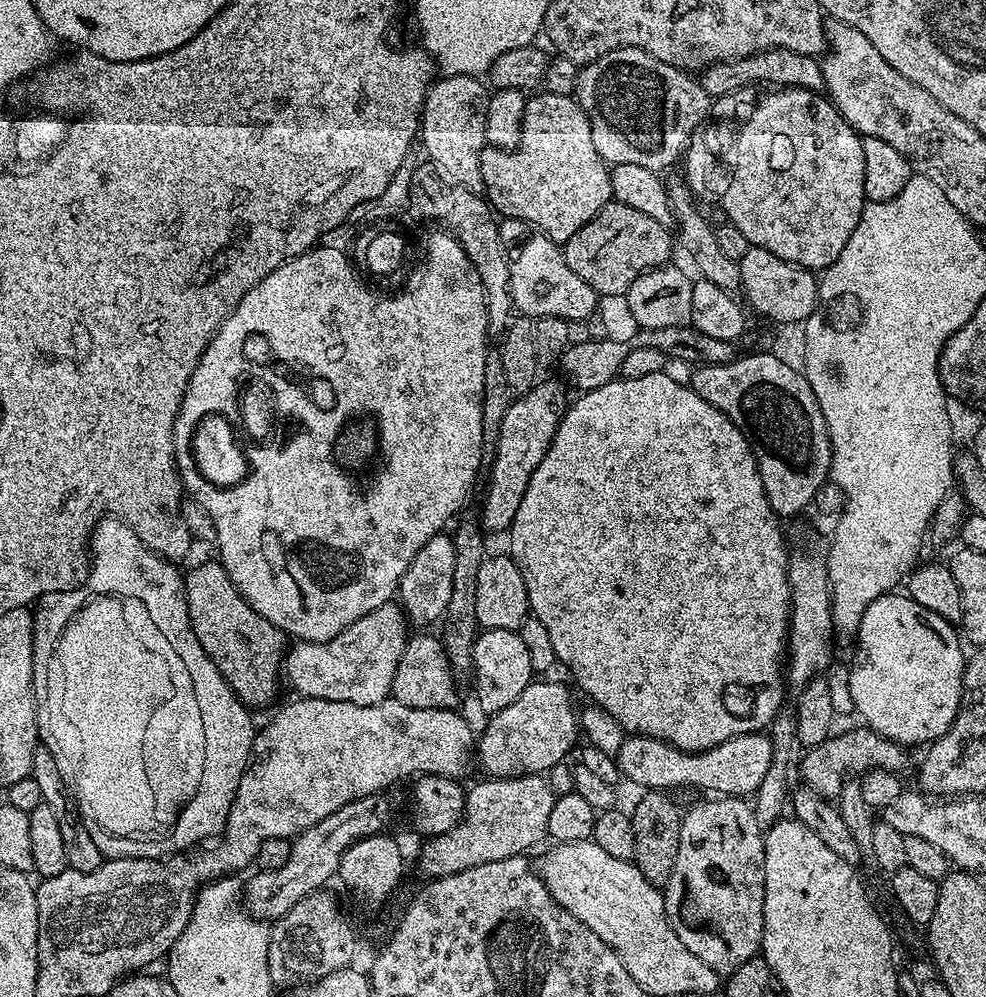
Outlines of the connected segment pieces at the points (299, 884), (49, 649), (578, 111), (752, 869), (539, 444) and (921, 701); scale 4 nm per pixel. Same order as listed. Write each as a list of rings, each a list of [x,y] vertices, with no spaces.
[[[387,795],[363,796],[354,802],[346,802],[334,814],[322,818],[322,822],[314,822],[305,832],[292,840],[290,859],[286,866],[273,872],[256,870],[249,878],[248,884],[242,888],[242,904],[248,915],[257,920],[275,922],[281,920],[302,898],[311,892],[321,891],[331,876],[337,875],[340,866],[340,856],[354,842],[367,836],[379,836],[392,820],[392,804]]]
[[[115,518],[102,519],[92,529],[90,567],[86,582],[70,592],[47,593],[46,598],[38,604],[40,616],[38,612],[32,618],[36,647],[32,655],[32,693],[36,699],[39,743],[50,750],[50,754],[54,754],[54,766],[58,766],[58,774],[62,774],[64,785],[74,797],[74,808],[79,819],[87,825],[90,838],[94,838],[94,846],[98,846],[108,858],[135,855],[143,860],[164,858],[171,852],[180,854],[219,837],[228,821],[230,806],[236,797],[238,782],[248,766],[252,741],[257,734],[257,729],[252,728],[253,713],[248,705],[236,697],[232,687],[225,684],[222,674],[216,671],[213,664],[208,663],[206,650],[202,650],[193,637],[190,618],[186,615],[184,585],[178,582],[178,572],[176,576],[173,566],[173,561],[157,556],[144,545],[143,539],[131,535],[121,521]]]
[[[541,91],[524,105],[524,121],[518,146],[507,152],[501,148],[485,146],[482,150],[483,195],[501,217],[531,224],[537,232],[551,240],[569,240],[590,218],[598,214],[612,200],[610,168],[594,147],[594,134],[586,114],[572,96],[559,96]]]
[[[726,795],[708,799],[712,800],[704,800],[701,804],[694,805],[689,812],[687,809],[683,813],[680,822],[680,837],[678,838],[678,858],[674,862],[674,870],[670,874],[667,884],[663,885],[662,891],[664,893],[664,905],[666,906],[668,921],[672,923],[674,934],[678,934],[678,938],[682,938],[682,946],[686,946],[686,950],[690,950],[690,954],[695,954],[696,957],[702,958],[702,962],[706,962],[706,966],[710,966],[710,970],[714,970],[721,978],[727,978],[731,976],[734,970],[738,970],[738,966],[757,959],[764,942],[765,829],[756,820],[753,805],[747,799]]]
[[[541,379],[525,396],[515,397],[506,410],[494,437],[496,453],[492,456],[488,489],[484,492],[484,505],[480,508],[480,516],[478,515],[479,523],[489,533],[504,534],[511,529],[514,514],[518,514],[518,506],[522,502],[522,494],[526,494],[526,486],[530,486],[530,478],[534,470],[538,470],[538,462],[546,458],[546,450],[552,445],[554,434],[561,418],[568,411],[569,403],[570,395],[558,381]]]
[[[889,594],[879,596],[870,606],[866,606],[866,614],[862,614],[862,626],[858,630],[854,641],[856,647],[856,661],[851,661],[849,674],[850,695],[853,699],[855,715],[861,716],[863,723],[874,729],[878,734],[882,734],[887,740],[893,740],[895,744],[911,746],[911,744],[921,744],[927,746],[938,737],[944,736],[952,729],[952,724],[956,721],[956,713],[960,711],[960,693],[964,690],[964,666],[966,663],[966,652],[960,649],[962,636],[959,631],[946,618],[934,614],[934,610],[926,610],[926,606],[918,606],[906,594]]]

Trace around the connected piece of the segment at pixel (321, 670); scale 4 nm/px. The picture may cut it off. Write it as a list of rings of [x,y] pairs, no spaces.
[[[389,602],[378,606],[378,610],[370,610],[354,626],[346,626],[342,634],[324,644],[311,644],[308,640],[301,640],[291,645],[290,651],[282,661],[282,676],[285,681],[292,683],[297,697],[326,698],[338,702],[354,702],[358,706],[370,706],[389,699],[394,670],[398,670],[398,660],[406,650],[410,639],[410,623],[399,603]]]

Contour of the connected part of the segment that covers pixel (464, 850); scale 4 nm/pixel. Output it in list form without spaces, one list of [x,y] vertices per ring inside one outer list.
[[[547,775],[539,776],[506,776],[503,778],[484,778],[481,784],[469,787],[464,800],[464,816],[446,834],[433,836],[420,852],[420,868],[425,877],[435,878],[458,874],[462,870],[470,870],[474,866],[482,866],[482,862],[498,862],[502,858],[510,858],[527,853],[543,836],[549,835],[548,823],[554,810],[554,802],[558,799],[552,789]]]

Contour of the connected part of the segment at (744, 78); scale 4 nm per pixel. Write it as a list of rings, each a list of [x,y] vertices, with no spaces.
[[[771,48],[758,54],[750,54],[737,60],[723,60],[721,64],[712,64],[699,73],[698,79],[702,90],[710,98],[718,96],[736,96],[743,88],[751,84],[768,84],[764,86],[783,86],[785,88],[805,88],[811,92],[820,92],[824,88],[824,69],[815,56],[794,54],[790,50]]]

